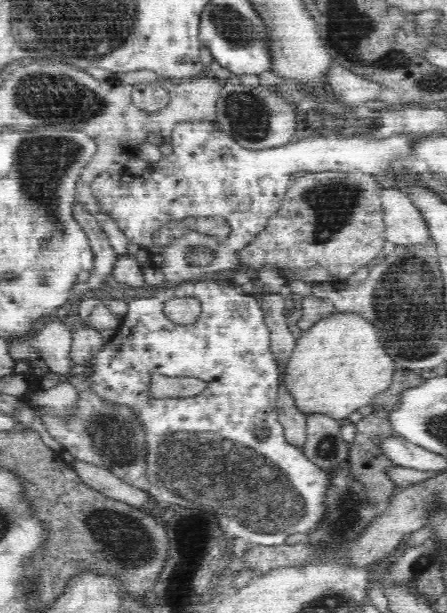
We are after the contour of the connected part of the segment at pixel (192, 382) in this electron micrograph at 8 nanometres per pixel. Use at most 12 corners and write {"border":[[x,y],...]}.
{"border":[[153,376],[159,399],[202,394],[207,383],[191,376]]}

